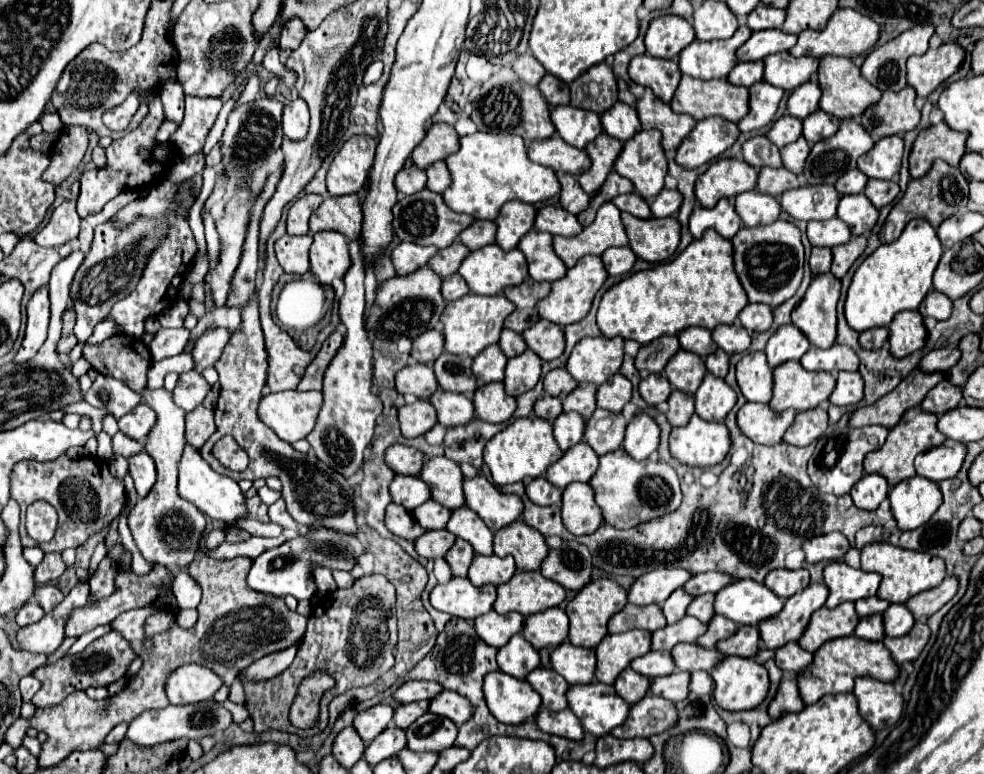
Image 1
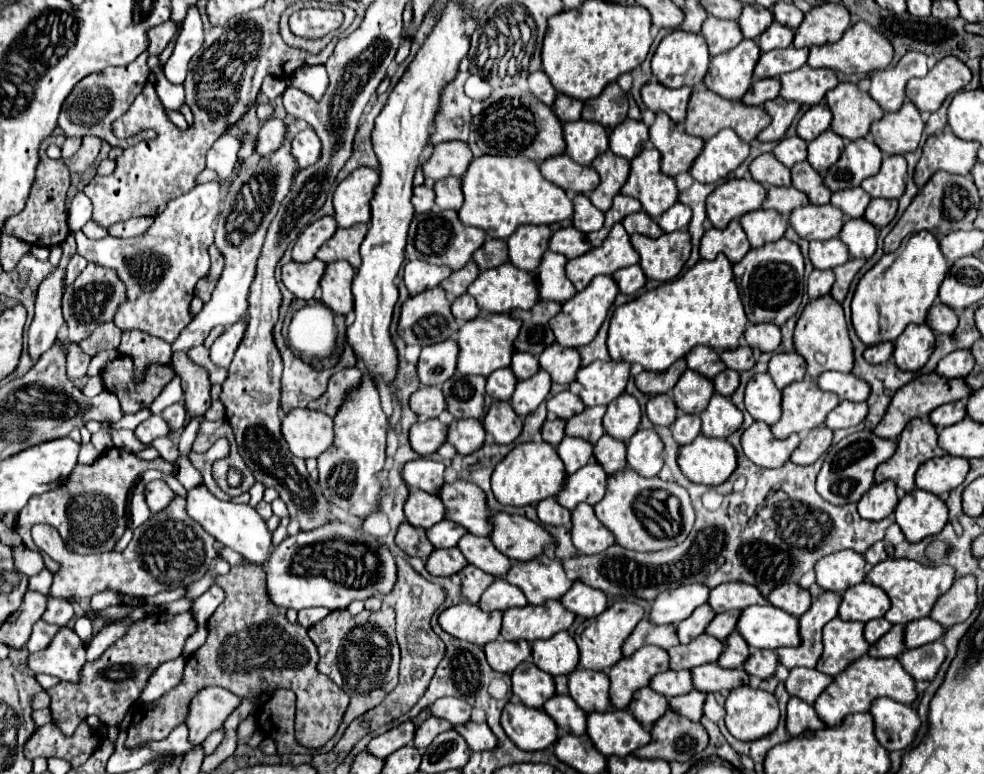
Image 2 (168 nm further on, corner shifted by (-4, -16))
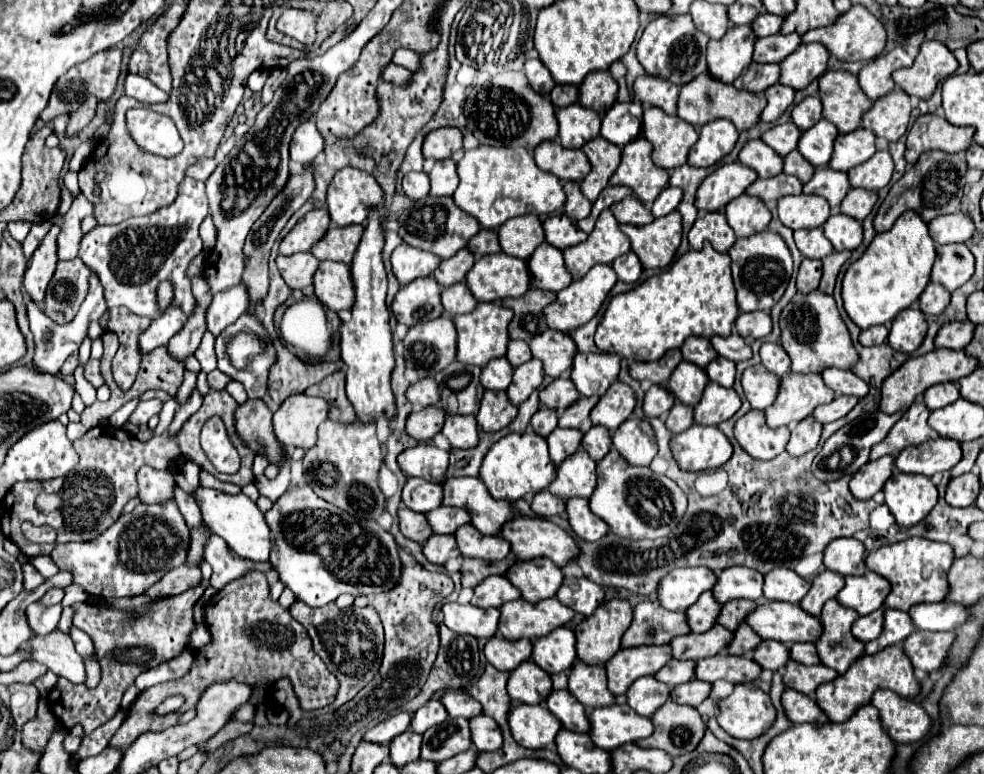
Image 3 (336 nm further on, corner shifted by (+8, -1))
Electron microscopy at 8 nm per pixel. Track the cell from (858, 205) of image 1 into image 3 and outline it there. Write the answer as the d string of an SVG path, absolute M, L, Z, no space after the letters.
M842 213L832 215L822 229L826 239L834 245L836 251L844 251L844 249L852 251L862 243L862 223Z

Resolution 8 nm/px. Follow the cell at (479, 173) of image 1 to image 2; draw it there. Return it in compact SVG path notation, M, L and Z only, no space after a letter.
M490 156L474 158L462 176L464 204L458 210L460 222L482 228L488 236L506 240L520 224L552 224L572 216L572 202L566 192L548 182L538 166L524 156Z

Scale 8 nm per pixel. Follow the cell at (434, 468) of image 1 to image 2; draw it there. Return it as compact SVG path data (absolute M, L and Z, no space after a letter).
M466 480L444 482L438 496L446 506L446 520L464 526L476 536L488 536L492 532L488 524L492 512L486 504L484 492L480 492L476 484L468 484Z

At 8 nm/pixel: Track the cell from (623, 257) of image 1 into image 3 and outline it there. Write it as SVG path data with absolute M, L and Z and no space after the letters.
M626 253L622 257L618 257L614 263L612 263L612 269L616 271L618 279L624 281L624 283L634 283L638 281L640 273L642 273L642 263L640 259L636 257L636 253Z

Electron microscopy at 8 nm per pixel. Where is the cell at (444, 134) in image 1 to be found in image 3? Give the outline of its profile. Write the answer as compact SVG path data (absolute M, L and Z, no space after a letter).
M442 127L430 131L424 139L424 157L426 159L448 159L452 153L462 149L462 131L456 127Z

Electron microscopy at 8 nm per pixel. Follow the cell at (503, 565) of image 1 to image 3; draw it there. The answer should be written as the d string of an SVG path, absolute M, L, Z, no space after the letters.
M502 575L496 577L488 577L484 579L476 589L474 589L474 597L472 597L472 605L488 609L488 607L496 607L500 609L504 603L520 599L520 591L516 587L510 585L510 581Z

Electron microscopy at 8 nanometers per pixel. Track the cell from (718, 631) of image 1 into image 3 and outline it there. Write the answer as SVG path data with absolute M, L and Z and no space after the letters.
M740 625L734 631L734 641L728 645L728 653L730 655L750 655L756 645L760 645L762 637L756 635L752 629L748 629L748 625Z

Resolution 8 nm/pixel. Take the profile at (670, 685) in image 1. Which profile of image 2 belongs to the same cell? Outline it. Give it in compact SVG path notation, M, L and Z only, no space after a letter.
M692 690L684 696L674 696L668 700L670 708L674 712L678 712L680 716L692 720L692 722L698 722L700 716L702 716L702 704L704 704L704 694L698 692L698 690Z

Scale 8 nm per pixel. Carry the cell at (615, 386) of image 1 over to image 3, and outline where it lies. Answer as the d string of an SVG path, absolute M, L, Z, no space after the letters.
M616 381L606 395L600 397L598 405L592 409L590 419L594 425L602 425L610 431L618 429L620 423L624 423L636 407L636 395L630 385Z

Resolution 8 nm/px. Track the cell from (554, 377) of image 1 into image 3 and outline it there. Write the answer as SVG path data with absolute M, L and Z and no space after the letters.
M554 379L546 389L540 391L540 403L556 411L564 411L576 399L580 399L580 393L570 379Z

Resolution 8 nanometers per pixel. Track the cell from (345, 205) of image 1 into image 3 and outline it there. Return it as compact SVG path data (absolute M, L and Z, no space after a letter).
M362 225L328 229L328 233L312 247L312 255L320 261L338 261L350 265L356 245L360 243L360 237L362 237Z

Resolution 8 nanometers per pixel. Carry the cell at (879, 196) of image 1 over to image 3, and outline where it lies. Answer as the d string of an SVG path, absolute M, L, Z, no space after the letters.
M850 189L844 201L840 203L840 213L854 217L856 221L864 221L872 207L876 205L878 195L876 191L866 191L866 189Z

